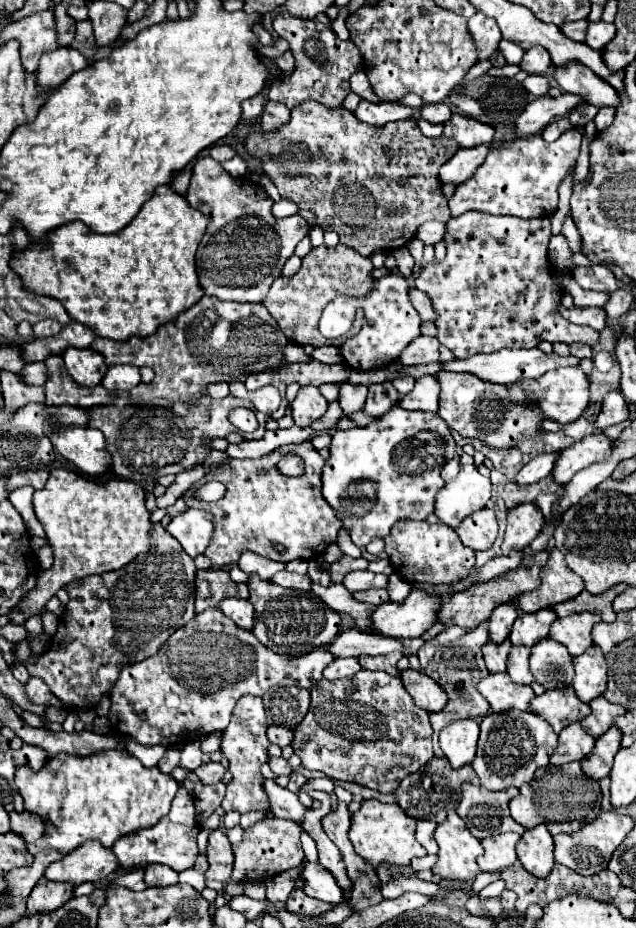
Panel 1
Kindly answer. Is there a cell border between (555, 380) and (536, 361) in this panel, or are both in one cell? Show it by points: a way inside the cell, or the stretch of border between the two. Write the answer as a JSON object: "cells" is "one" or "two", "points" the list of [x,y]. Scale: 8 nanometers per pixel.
{"cells":"two","points":[[506,385],[515,383],[520,379],[538,379],[538,377],[558,367],[572,366],[577,368],[577,366],[580,366]]}

